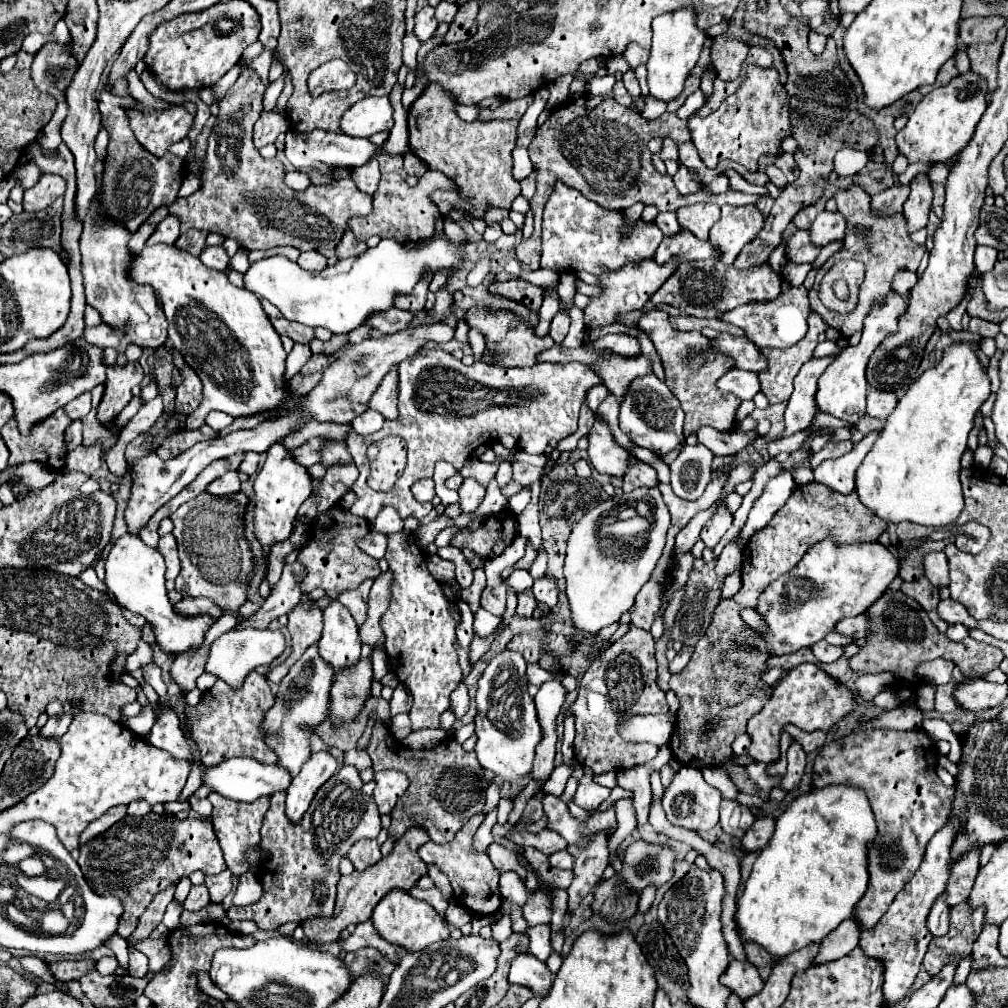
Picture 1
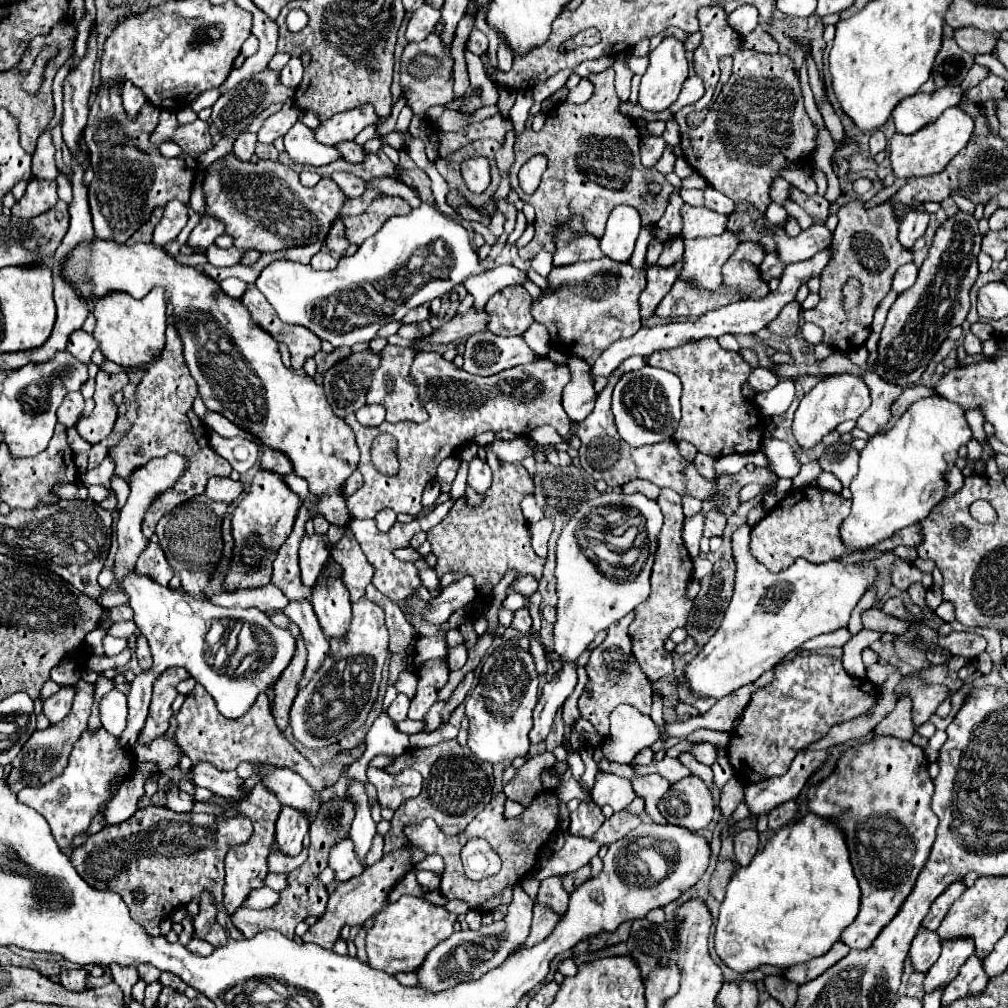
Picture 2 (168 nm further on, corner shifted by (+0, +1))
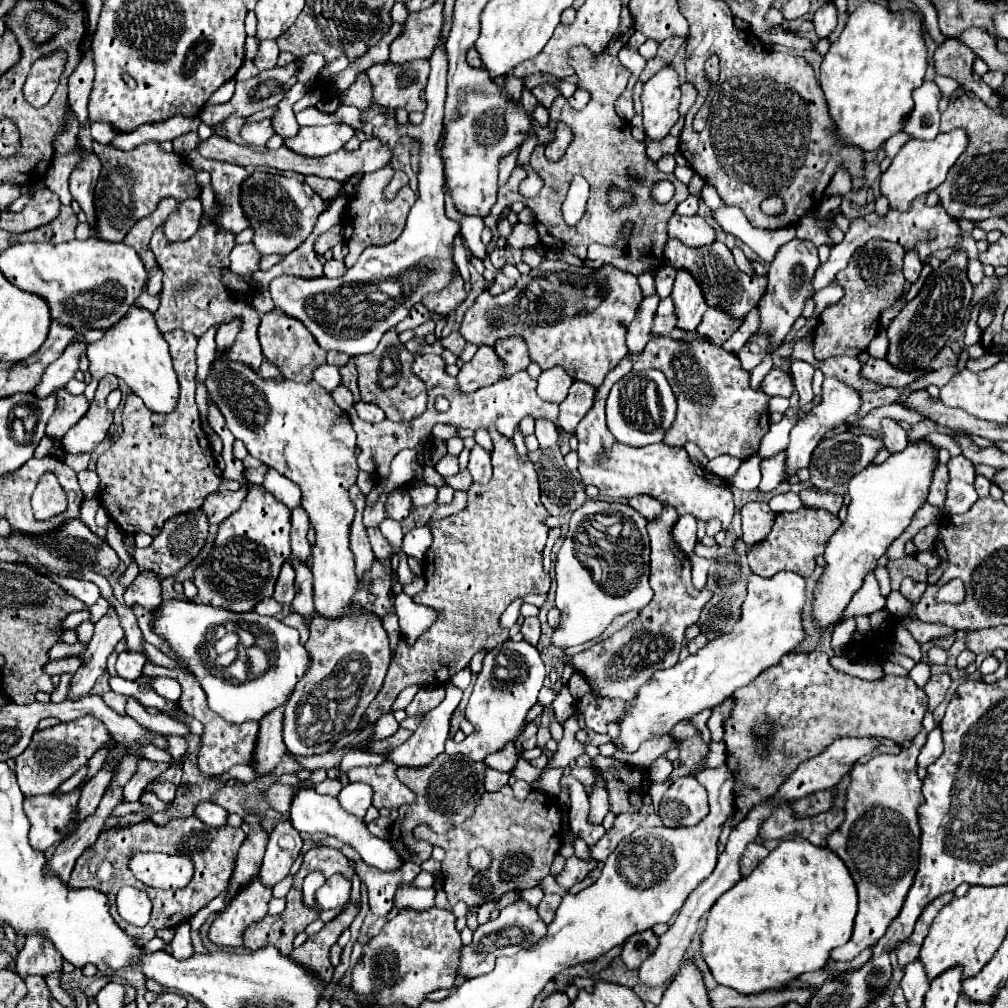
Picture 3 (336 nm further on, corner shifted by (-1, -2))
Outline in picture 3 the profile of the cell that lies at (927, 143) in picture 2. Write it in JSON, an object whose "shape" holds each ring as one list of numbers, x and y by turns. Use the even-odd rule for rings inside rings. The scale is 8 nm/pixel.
{"shape":[[954,129,948,133,938,133,938,137,934,137,932,141,918,141,918,139,910,139,900,151,898,155,892,159,892,165,888,167,888,171,882,175,880,181,880,189,882,195,888,197,890,207,906,211,908,205,920,197,930,193,932,189,936,189,948,175,950,167,956,163,956,159,966,151,968,147,968,135,964,129]]}

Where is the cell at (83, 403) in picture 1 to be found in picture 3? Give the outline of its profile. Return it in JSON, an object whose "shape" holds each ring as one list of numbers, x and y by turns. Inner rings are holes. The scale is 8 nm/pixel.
{"shape":[[66,389,58,391,56,411,50,417,46,433,52,439,62,439,64,433,84,417,84,413,88,411,88,407,90,407,90,403,86,401,84,395,72,395]]}

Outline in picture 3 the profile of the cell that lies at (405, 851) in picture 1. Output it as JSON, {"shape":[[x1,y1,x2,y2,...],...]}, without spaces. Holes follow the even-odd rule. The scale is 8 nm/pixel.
{"shape":[[346,903,346,907,340,911,340,915,336,915,332,921,328,921,316,935,310,935,304,941,304,945,296,947,290,953,290,957,298,959,300,963,306,963,306,967,314,967,314,971,318,971,326,981,330,981,334,975,334,967,328,959,330,947,338,941,340,933,350,927,350,923,358,915,358,911,360,911,358,903]]}

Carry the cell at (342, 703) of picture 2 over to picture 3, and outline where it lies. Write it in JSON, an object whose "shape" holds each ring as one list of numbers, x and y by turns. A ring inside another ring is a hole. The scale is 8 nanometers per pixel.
{"shape":[[352,603,350,613,342,619,314,619,306,649,310,651,310,665,288,699,284,743,294,755,322,755,362,721,368,705,382,689,390,665,390,647,382,619,360,603]]}

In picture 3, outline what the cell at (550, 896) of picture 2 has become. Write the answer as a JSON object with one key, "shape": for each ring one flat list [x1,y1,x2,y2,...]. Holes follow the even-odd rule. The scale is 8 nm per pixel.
{"shape":[[572,855,572,857,566,861,566,865,564,865,562,873,560,873,560,875,556,875,556,883,558,883,558,885,562,885,562,887,568,891,574,883,582,881,582,879,588,875,588,871,590,871,590,869,594,869,594,867,596,867,596,861,586,863,586,861,580,861,578,857,574,857,574,855]]}

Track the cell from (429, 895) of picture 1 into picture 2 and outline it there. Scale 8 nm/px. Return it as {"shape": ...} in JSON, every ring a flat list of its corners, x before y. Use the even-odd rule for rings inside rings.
{"shape":[[409,870,409,872,389,890,389,904,395,902,395,900,399,900,399,898,405,896,405,894,423,896,423,892,421,892,421,888,419,888,419,884,417,884,417,880,415,880,415,870]]}

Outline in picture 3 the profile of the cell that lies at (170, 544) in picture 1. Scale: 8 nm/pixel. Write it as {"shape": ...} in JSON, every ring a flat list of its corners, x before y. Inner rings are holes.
{"shape":[[150,569,140,571,138,577,134,579,134,583,126,589,124,601,128,603,128,607,132,607,134,603,140,603,146,609,158,607,158,603,162,603,160,575,154,573,154,571,150,571]]}

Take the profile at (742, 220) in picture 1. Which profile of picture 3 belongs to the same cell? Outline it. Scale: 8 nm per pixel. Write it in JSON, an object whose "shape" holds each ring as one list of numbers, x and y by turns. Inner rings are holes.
{"shape":[[676,271,672,299,674,307,678,309,678,327,694,331,700,325,704,311,708,309,708,303,700,283,694,279,690,271]]}

